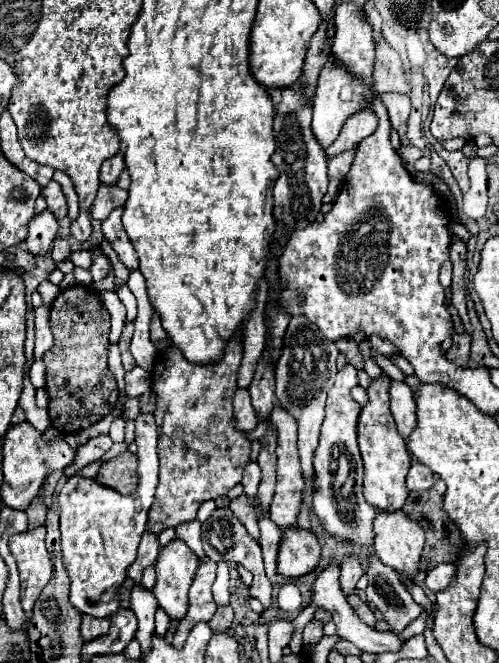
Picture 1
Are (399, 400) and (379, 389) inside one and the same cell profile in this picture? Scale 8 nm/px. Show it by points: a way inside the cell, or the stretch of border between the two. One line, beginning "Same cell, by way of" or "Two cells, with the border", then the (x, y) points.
Two cells, with the border (392, 380), (390, 391), (390, 409), (392, 410), (392, 415), (394, 416), (398, 431), (400, 432), (400, 435), (404, 438), (404, 441), (406, 442)

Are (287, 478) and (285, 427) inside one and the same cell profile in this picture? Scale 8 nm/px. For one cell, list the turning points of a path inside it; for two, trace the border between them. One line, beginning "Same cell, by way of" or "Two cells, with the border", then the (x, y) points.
Same cell, by way of (285, 453)

